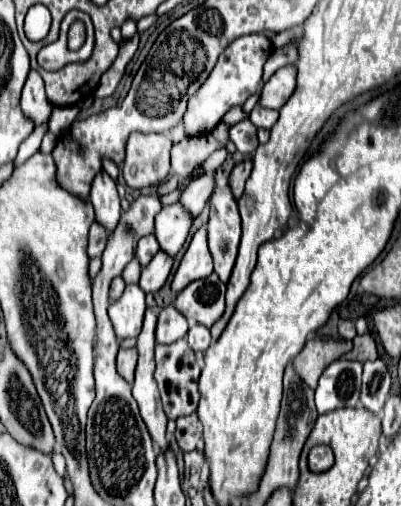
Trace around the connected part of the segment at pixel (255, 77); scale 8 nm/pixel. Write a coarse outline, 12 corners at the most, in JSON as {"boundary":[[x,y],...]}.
{"boundary":[[266,35],[232,41],[182,117],[208,135],[256,91],[272,53]]}

